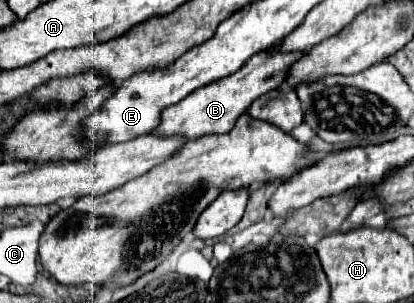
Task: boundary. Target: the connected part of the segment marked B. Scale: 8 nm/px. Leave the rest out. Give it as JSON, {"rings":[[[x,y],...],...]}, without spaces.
{"rings":[[[261,51],[253,55],[237,73],[231,77],[225,77],[225,81],[217,81],[213,85],[205,85],[205,89],[197,89],[197,93],[191,93],[181,101],[181,105],[173,105],[173,109],[167,109],[165,121],[161,123],[161,129],[157,129],[159,135],[173,135],[181,133],[189,139],[197,139],[211,133],[227,133],[235,121],[249,109],[249,105],[265,95],[271,89],[277,89],[285,83],[285,77],[289,75],[289,65],[299,61],[305,53],[299,51]]]}

